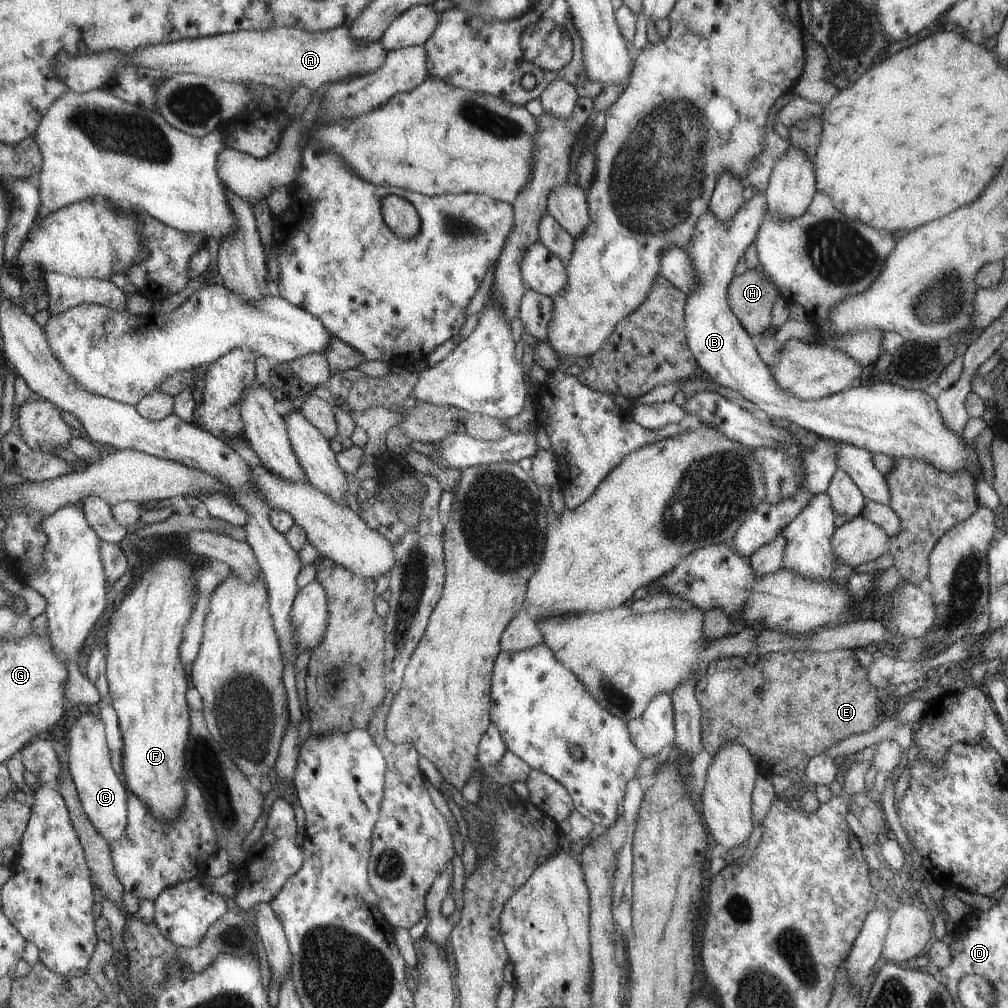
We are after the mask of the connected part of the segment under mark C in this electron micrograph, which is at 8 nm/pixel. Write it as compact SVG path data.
M84 712L76 715L68 732L69 764L73 772L84 810L90 816L100 834L111 843L126 836L126 783L116 772L109 733L105 722L96 713Z

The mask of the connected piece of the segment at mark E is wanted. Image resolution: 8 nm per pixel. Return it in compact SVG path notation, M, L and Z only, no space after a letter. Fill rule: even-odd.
M836 649L828 652L803 651L799 655L793 655L791 652L770 652L759 656L758 662L748 663L745 659L740 657L721 658L720 661L713 662L710 665L706 676L697 682L695 686L696 698L698 704L702 709L701 723L702 723L702 746L706 752L712 757L726 744L726 742L740 742L742 745L749 747L753 751L754 758L764 758L764 764L768 766L768 777L778 773L780 776L794 780L804 780L804 770L809 765L814 757L820 753L824 753L826 748L834 742L841 742L851 735L862 734L862 732L869 732L876 727L876 716L878 716L878 708L876 708L876 688L873 683L869 681L869 671L864 668L858 658L854 649Z

